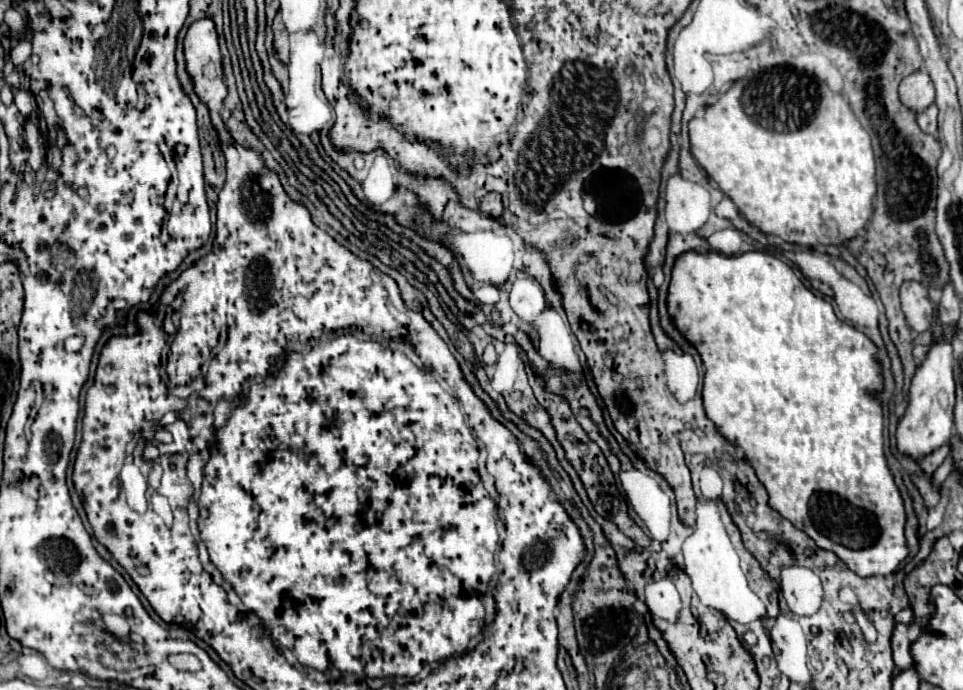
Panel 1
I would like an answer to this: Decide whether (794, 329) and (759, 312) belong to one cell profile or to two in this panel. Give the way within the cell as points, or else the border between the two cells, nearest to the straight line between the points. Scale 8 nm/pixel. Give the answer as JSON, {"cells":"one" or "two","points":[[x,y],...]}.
{"cells":"one","points":[[792,336],[784,326]]}

